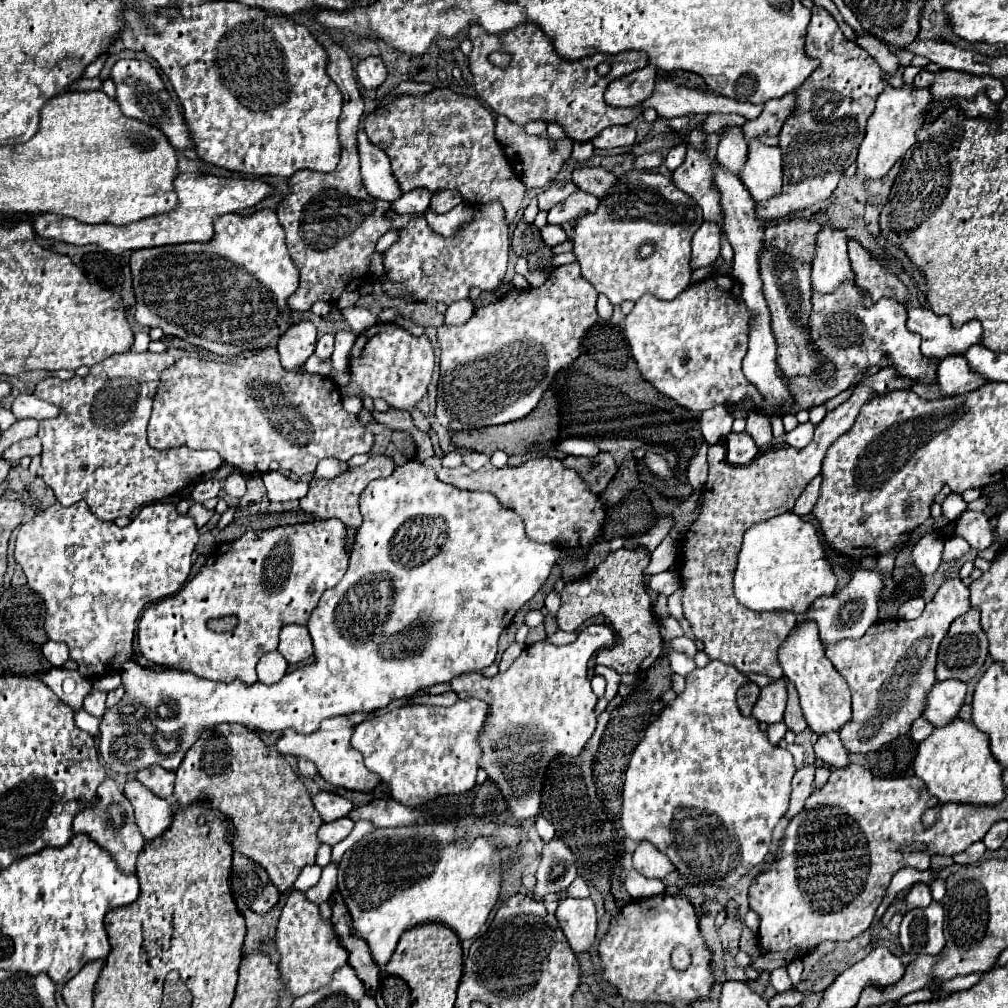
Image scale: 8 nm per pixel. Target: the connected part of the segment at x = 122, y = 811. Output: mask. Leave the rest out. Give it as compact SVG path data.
M105 779L101 783L101 787L97 789L101 801L95 805L95 807L89 807L89 811L83 811L79 813L75 819L73 819L73 833L83 833L87 837L91 837L93 841L97 841L97 845L105 851L109 851L117 863L117 867L131 875L135 873L135 861L137 861L137 855L143 851L145 847L145 839L141 837L139 833L139 827L135 823L135 815L133 815L133 807L129 803L129 799L125 799L125 795L117 789L115 781L111 779Z

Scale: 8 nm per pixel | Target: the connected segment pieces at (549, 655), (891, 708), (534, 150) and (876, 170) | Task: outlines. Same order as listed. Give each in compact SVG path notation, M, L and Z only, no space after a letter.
M589 625L579 633L577 641L569 645L561 645L561 647L549 645L549 643L529 645L505 673L497 673L491 679L483 677L481 673L465 673L451 681L451 687L459 695L459 699L475 697L489 705L489 717L485 719L483 735L481 735L483 757L479 765L487 771L489 779L497 783L515 819L527 819L539 813L543 773L547 765L551 763L551 759L557 757L559 753L577 757L583 751L589 737L593 735L597 725L597 719L593 715L597 697L593 695L591 683L587 679L587 665L589 665L589 659L601 647L609 647L613 643L615 643L615 635L607 625Z
M949 579L937 589L919 619L879 621L869 627L861 639L843 639L825 647L829 661L847 681L853 699L853 715L839 731L849 753L877 751L899 735L909 733L911 723L923 711L925 693L937 681L937 647L949 625L969 609L969 589L961 583L961 579Z
M497 115L495 119L495 139L499 141L503 153L507 155L507 161L511 163L515 175L523 181L527 189L545 189L551 185L561 171L563 157L551 147L547 137L529 137L523 133L523 129L515 123L509 123L505 115Z
M891 85L877 99L877 107L867 121L867 133L859 147L857 155L857 173L865 179L877 179L889 173L889 169L901 159L909 147L915 143L915 133L923 125L923 113L931 103L931 95L927 91L915 91L911 85L903 85L901 89L893 89Z

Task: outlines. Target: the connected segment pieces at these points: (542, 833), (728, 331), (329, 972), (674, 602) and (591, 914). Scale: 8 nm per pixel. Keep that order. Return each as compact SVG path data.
M537 815L537 817L535 817L535 829L537 829L539 837L545 839L545 841L549 841L549 839L555 837L555 829L553 829L553 825L551 825L543 815Z
M709 275L705 281L687 287L673 301L659 301L653 295L643 295L625 321L625 337L631 345L633 357L643 373L643 377L655 385L655 389L679 405L691 411L705 411L713 405L739 403L749 397L755 405L761 403L757 389L745 379L741 371L741 361L747 353L747 335L749 335L749 313L741 299L741 285L735 277L729 275Z
M293 891L281 911L275 931L275 947L279 953L281 981L293 999L327 987L333 981L333 973L349 961L349 951L341 947L341 939L333 931L333 923L323 919L319 905L311 903L301 891Z
M679 587L673 595L669 595L669 613L671 613L675 619L681 619L681 617L683 617L681 595L683 595L683 589L681 589L681 587Z
M567 897L555 911L559 925L573 947L575 953L589 951L595 943L597 933L597 913L591 899L573 899Z

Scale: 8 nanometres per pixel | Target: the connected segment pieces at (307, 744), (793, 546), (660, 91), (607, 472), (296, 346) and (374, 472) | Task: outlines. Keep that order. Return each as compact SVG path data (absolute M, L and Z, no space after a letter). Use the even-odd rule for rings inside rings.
M331 717L331 719L321 721L321 727L313 733L283 731L283 735L277 739L275 747L281 755L293 755L295 759L299 759L299 757L309 759L311 763L317 765L319 775L335 787L345 787L351 791L371 791L379 783L379 779L375 773L365 771L361 753L355 751L349 743L351 733L353 733L353 725L345 717Z
M793 511L757 523L745 531L733 581L733 593L743 607L751 607L753 611L783 609L803 617L817 597L833 595L835 585L837 579L825 559L817 531Z
M661 81L655 85L649 101L642 104L643 110L648 107L657 109L657 113L665 119L685 117L689 113L737 113L745 119L757 119L763 111L763 105L739 103L735 99L699 93L687 87L677 87L671 81Z
M599 453L595 459L585 459L585 457L565 457L563 465L567 469L577 471L583 481L589 485L593 495L599 495L603 487L613 479L617 473L617 463L609 453Z
M301 321L301 323L293 325L277 341L277 351L281 355L281 365L287 371L299 369L313 355L315 341L317 341L317 331L315 331L313 323Z
M369 455L369 461L361 467L353 467L353 469L347 469L345 473L337 475L335 479L329 479L329 481L315 481L309 485L309 493L299 501L301 509L305 513L311 513L315 517L321 517L321 519L329 519L329 517L337 517L343 521L343 525L347 529L357 529L361 527L361 513L359 513L359 495L361 491L369 485L369 481L373 479L379 479L379 477L387 477L391 475L395 469L395 463L391 457L387 455Z

